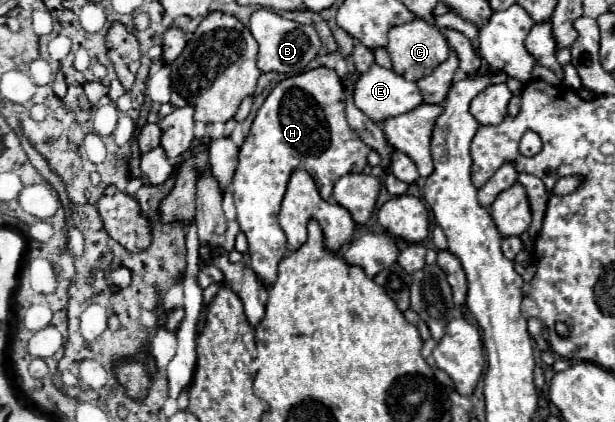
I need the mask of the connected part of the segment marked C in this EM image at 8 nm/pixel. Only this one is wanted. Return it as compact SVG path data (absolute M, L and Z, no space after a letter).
M414 18L412 22L392 26L392 30L388 32L388 46L386 48L392 58L392 68L400 76L404 76L406 80L412 80L412 82L420 80L422 76L428 76L450 54L450 46L448 46L448 40L444 38L444 34L438 28L424 22L422 18Z

